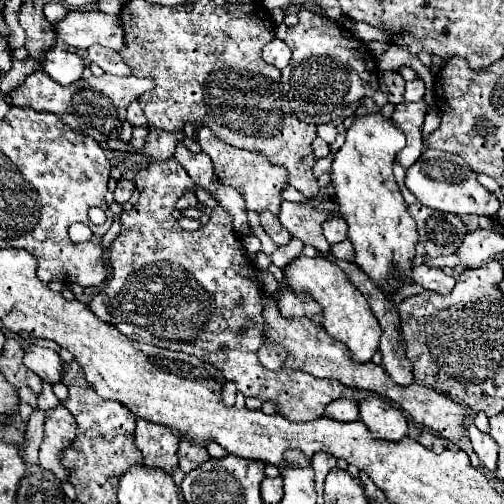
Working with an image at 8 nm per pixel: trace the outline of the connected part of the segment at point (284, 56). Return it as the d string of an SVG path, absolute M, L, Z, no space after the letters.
M273 39L265 49L263 49L263 61L277 67L277 69L283 69L291 59L291 51L289 47L285 45L285 41L281 39Z

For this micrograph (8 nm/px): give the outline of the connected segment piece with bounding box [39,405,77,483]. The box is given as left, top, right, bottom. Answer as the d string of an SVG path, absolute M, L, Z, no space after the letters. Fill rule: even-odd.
M57 405L45 419L45 437L39 449L39 465L53 471L63 483L69 481L67 469L63 469L61 465L61 453L63 449L67 449L67 445L71 445L75 435L77 435L75 417L71 417L71 413L63 405Z

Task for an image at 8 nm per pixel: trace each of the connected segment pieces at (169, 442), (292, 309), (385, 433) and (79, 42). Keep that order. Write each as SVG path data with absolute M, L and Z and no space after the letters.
M137 419L135 445L143 453L143 463L147 467L165 469L171 473L177 469L177 447L179 435L163 425L151 425L143 419Z
M285 289L279 293L279 303L277 303L279 311L283 317L287 319L295 319L295 317L307 317L309 321L315 321L315 325L323 327L323 315L321 315L321 307L313 301L307 299L305 295L295 295L293 291Z
M369 397L359 403L359 419L371 431L373 437L385 441L399 441L407 435L405 415L389 401Z
M69 11L67 17L55 25L55 29L69 47L77 49L103 45L119 53L125 45L119 17L105 15L101 11Z

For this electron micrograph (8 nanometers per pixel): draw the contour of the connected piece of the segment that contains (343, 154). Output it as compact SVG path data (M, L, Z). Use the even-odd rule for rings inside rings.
M379 111L359 115L347 129L345 143L335 153L331 171L331 181L337 189L335 201L349 225L347 237L355 247L355 263L375 285L385 287L389 283L393 291L401 285L399 279L395 279L395 271L411 273L411 259L415 257L415 243L419 237L415 219L409 215L407 203L393 177L393 163L403 147L403 131L397 129L389 117L383 117Z

